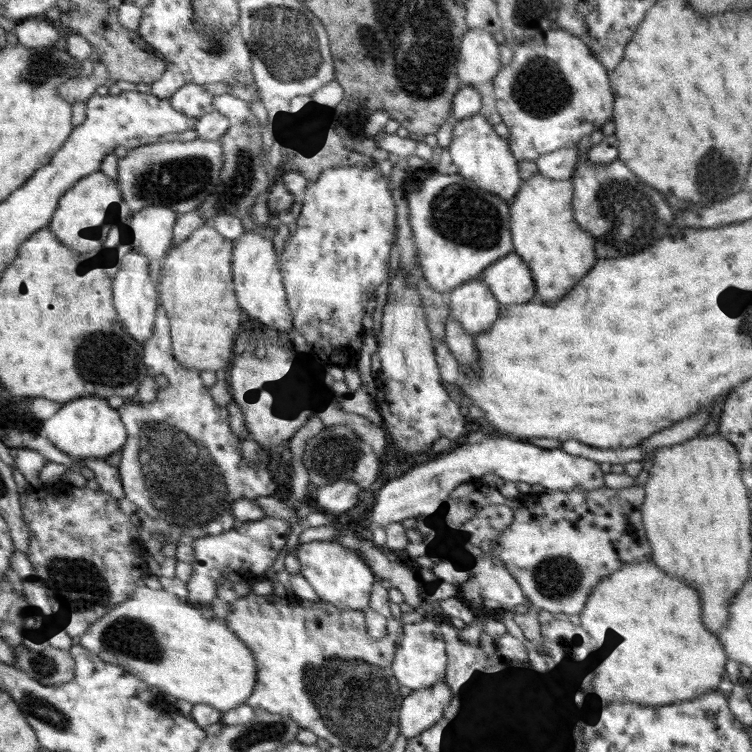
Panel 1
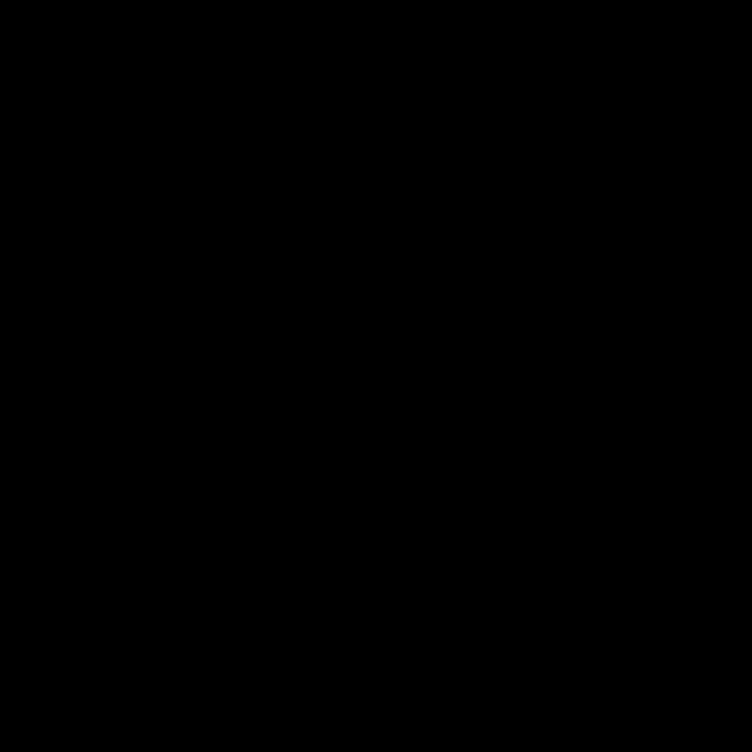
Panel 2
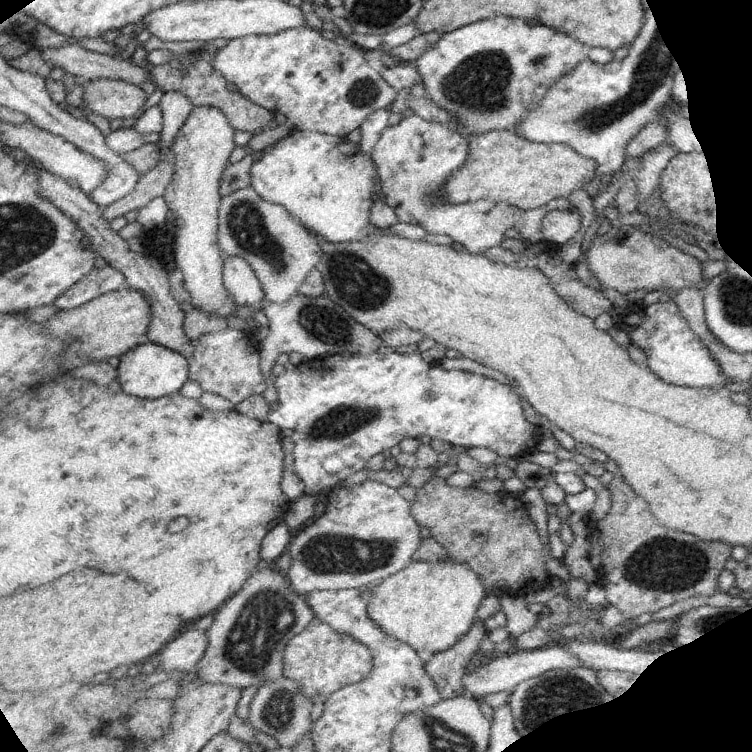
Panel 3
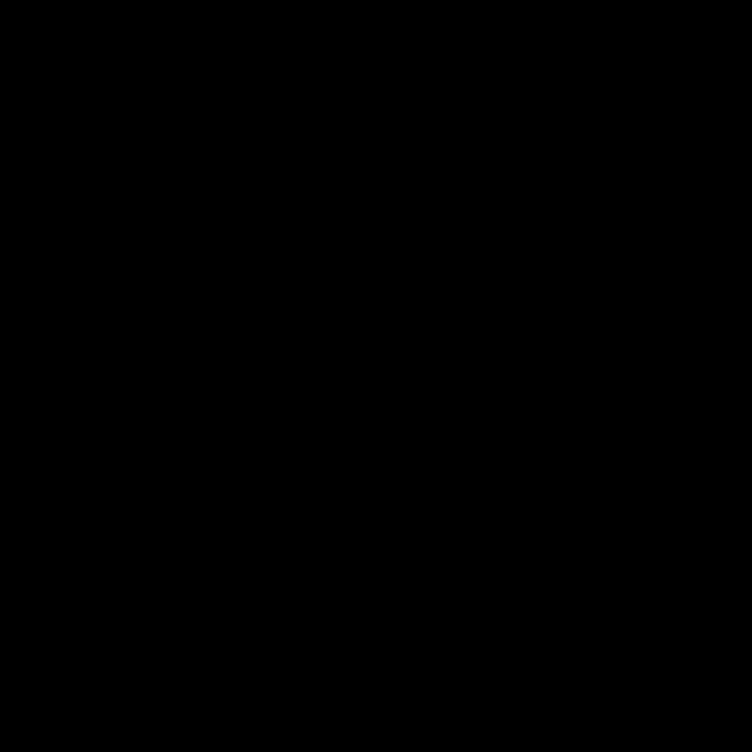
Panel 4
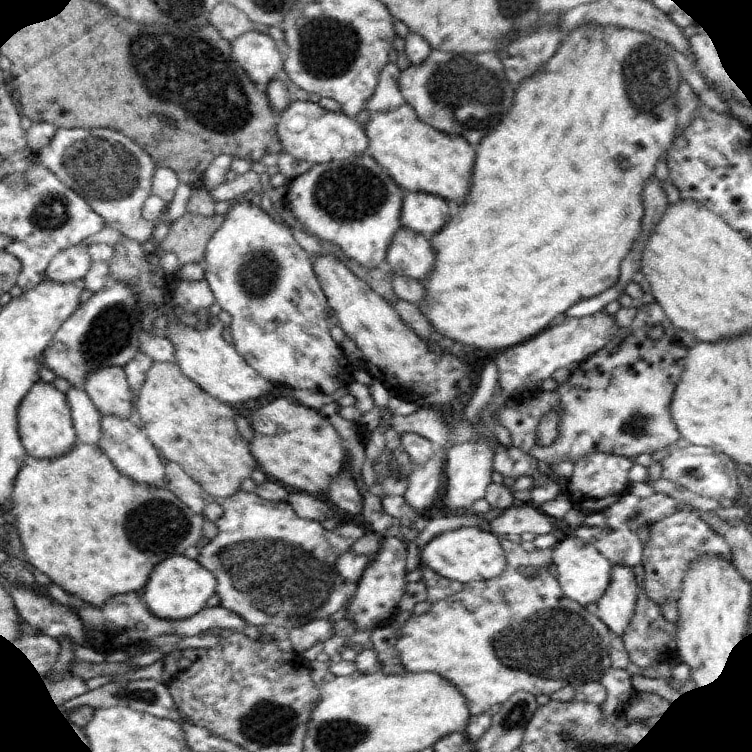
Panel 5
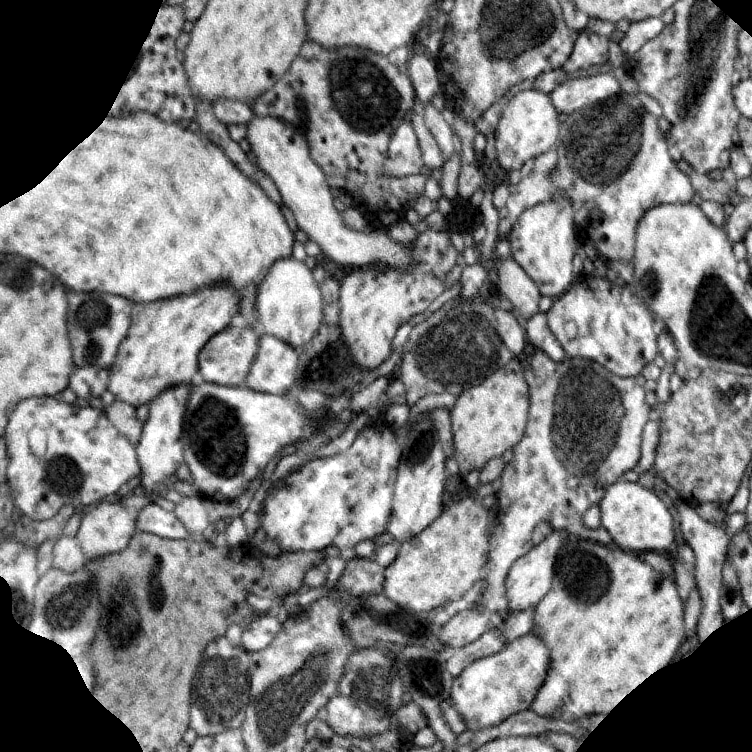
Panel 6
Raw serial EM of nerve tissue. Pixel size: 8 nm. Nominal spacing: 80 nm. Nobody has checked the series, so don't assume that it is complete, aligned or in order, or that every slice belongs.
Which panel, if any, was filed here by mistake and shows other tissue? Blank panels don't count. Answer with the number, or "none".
3

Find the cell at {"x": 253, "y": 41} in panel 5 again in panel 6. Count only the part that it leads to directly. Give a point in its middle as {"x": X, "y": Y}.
{"x": 107, "y": 527}

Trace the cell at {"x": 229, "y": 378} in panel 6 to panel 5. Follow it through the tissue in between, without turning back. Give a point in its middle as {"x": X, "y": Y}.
{"x": 425, "y": 212}

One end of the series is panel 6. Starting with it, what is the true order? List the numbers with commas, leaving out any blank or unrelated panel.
6, 1, 5

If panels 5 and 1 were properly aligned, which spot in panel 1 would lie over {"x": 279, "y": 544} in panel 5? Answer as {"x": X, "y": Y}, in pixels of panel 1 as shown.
{"x": 196, "y": 448}

